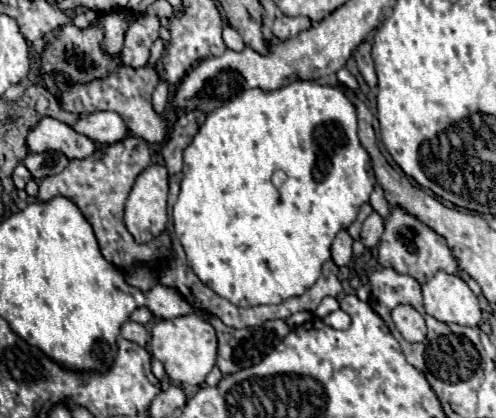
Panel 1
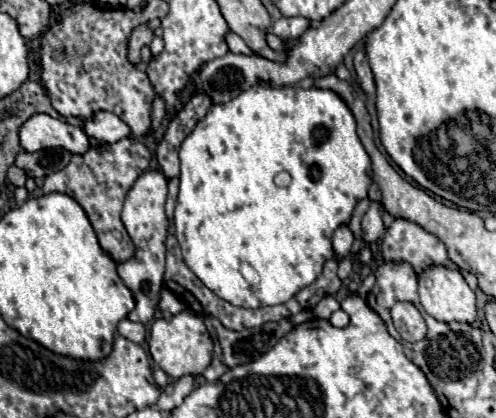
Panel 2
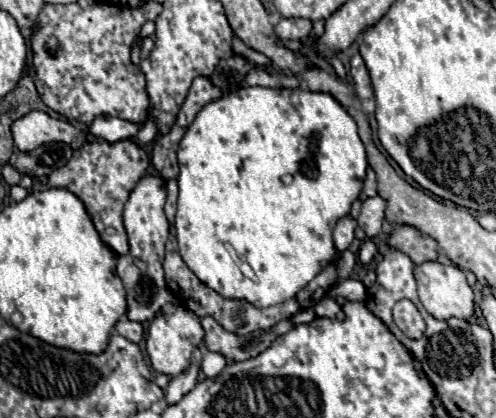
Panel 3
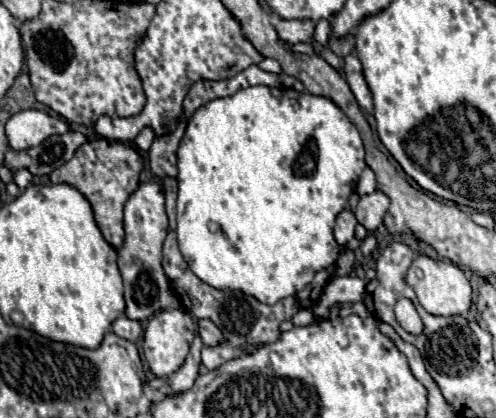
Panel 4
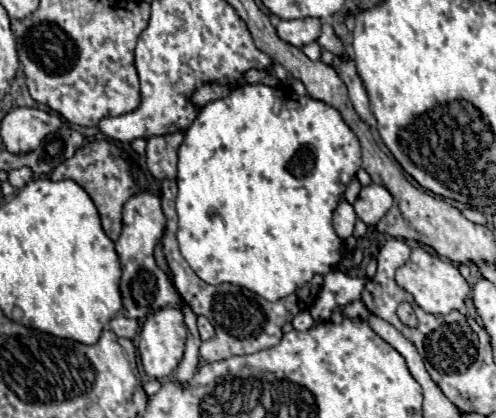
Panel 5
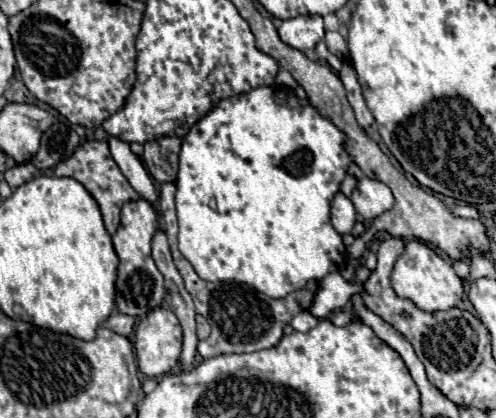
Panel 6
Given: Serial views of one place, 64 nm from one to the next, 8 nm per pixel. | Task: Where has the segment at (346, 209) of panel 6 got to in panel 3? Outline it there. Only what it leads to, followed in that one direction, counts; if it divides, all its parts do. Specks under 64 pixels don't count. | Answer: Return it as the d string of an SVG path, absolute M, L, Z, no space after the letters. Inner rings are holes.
M350 216L348 218L342 218L336 224L336 228L334 228L334 246L336 246L338 252L348 250L348 246L354 240L354 228L356 228L356 222Z

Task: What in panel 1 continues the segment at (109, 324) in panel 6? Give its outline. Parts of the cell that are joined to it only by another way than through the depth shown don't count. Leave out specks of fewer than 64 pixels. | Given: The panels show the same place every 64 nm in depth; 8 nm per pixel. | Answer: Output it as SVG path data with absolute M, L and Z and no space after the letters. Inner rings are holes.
M126 322L124 326L122 326L122 332L120 332L126 340L130 340L130 342L136 342L136 344L140 344L140 346L146 346L146 342L148 342L148 332L146 332L146 328L142 326L142 324L136 324L136 322Z

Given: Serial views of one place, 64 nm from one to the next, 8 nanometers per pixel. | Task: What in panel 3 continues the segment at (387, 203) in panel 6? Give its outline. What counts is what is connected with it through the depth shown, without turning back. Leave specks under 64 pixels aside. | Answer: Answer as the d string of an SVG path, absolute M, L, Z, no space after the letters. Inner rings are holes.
M380 196L364 200L362 212L360 212L360 218L358 218L358 226L366 232L366 238L374 238L374 236L380 234L384 210L386 210L386 204Z

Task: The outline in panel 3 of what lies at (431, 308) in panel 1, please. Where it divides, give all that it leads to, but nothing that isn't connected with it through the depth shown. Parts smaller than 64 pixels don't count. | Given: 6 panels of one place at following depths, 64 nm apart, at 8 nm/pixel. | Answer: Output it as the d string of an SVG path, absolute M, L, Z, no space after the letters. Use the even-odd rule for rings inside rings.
M424 262L414 268L414 276L418 282L418 296L422 306L438 320L460 318L470 320L474 316L474 292L468 286L464 272L456 266L444 266L440 262Z

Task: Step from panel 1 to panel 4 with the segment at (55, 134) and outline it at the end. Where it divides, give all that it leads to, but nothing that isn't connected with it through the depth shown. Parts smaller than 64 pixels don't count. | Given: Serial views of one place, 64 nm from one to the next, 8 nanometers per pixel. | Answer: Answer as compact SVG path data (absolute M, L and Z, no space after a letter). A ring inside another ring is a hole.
M40 110L18 112L6 124L8 144L14 150L26 150L26 148L40 146L40 142L44 142L46 138L54 134L66 134L66 132L70 132L70 126L66 124L66 120L54 118Z

